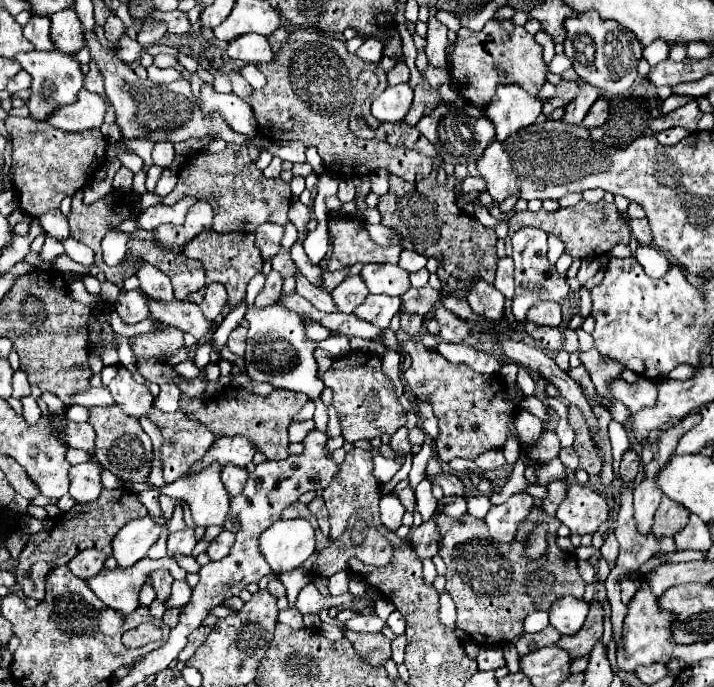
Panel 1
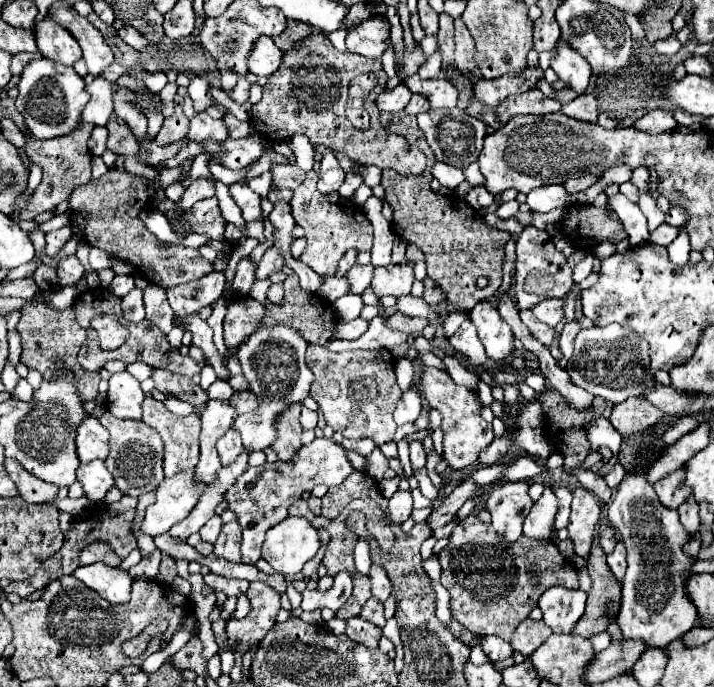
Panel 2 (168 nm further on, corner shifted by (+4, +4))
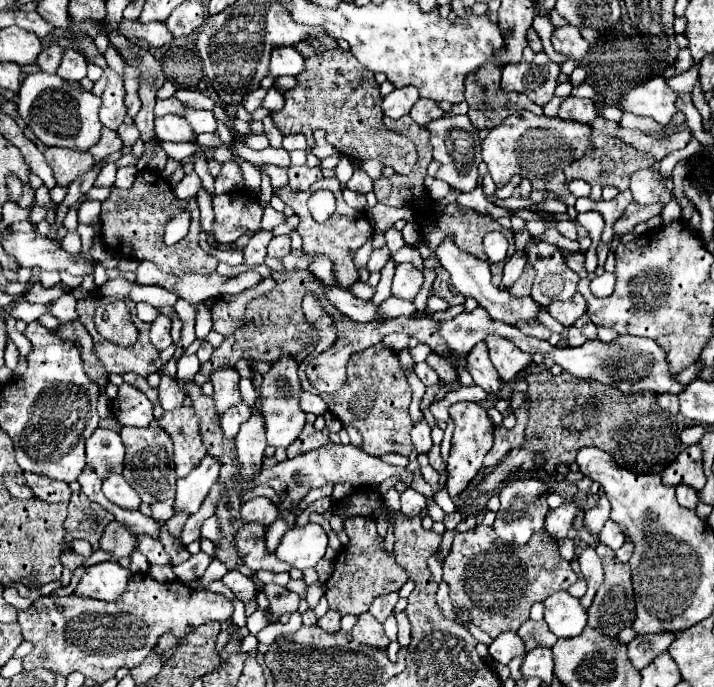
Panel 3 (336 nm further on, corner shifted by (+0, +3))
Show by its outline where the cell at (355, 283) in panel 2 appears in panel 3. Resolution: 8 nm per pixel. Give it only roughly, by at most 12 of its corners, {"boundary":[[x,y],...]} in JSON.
{"boundary":[[386,246],[374,250],[368,260],[368,270],[378,272],[390,260]]}

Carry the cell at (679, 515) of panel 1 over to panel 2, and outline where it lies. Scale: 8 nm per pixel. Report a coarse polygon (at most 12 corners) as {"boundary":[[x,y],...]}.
{"boundary":[[684,469],[654,485],[660,503],[678,509],[690,497],[680,489]]}

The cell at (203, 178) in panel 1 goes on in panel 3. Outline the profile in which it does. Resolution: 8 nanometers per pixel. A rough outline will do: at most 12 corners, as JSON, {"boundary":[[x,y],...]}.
{"boundary":[[290,166],[292,190],[308,190],[322,178],[320,168]]}

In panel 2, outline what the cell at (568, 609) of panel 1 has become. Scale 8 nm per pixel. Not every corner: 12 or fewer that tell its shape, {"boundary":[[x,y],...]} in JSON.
{"boundary":[[552,587],[538,607],[554,633],[570,633],[584,613],[586,593]]}

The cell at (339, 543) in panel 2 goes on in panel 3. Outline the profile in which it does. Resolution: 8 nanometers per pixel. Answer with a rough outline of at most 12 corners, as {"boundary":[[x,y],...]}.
{"boundary":[[372,518],[349,537],[326,582],[330,608],[362,614],[408,580]]}

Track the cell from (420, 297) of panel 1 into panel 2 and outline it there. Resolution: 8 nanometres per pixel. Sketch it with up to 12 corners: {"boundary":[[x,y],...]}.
{"boundary":[[424,279],[424,301],[436,305],[444,293],[432,279]]}

